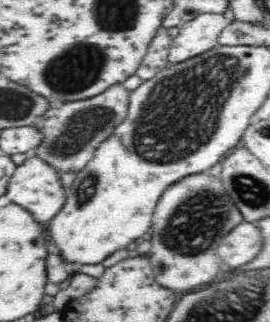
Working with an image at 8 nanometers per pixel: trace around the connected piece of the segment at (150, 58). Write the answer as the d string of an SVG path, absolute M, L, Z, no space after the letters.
M164 26L160 27L148 47L146 56L142 59L138 70L135 72L140 79L143 81L151 79L158 72L171 65L168 60L171 42L172 39L166 33L166 28Z

